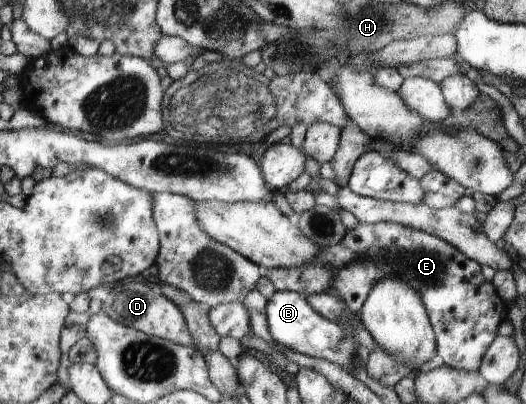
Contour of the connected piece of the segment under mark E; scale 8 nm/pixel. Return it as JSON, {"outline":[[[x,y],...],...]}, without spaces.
{"outline":[[[361,223],[355,229],[347,230],[344,239],[331,247],[325,248],[324,254],[313,265],[301,267],[283,267],[266,270],[267,277],[276,291],[289,291],[300,295],[333,292],[338,294],[344,303],[350,307],[351,313],[359,315],[368,299],[369,291],[377,284],[377,279],[395,277],[405,279],[416,288],[423,297],[425,308],[431,319],[432,328],[435,329],[436,356],[441,359],[442,366],[455,367],[463,371],[480,370],[484,355],[488,352],[489,345],[498,336],[498,331],[507,311],[505,301],[497,295],[495,287],[481,275],[481,267],[475,260],[468,259],[459,249],[444,240],[423,231],[397,223]]]}

